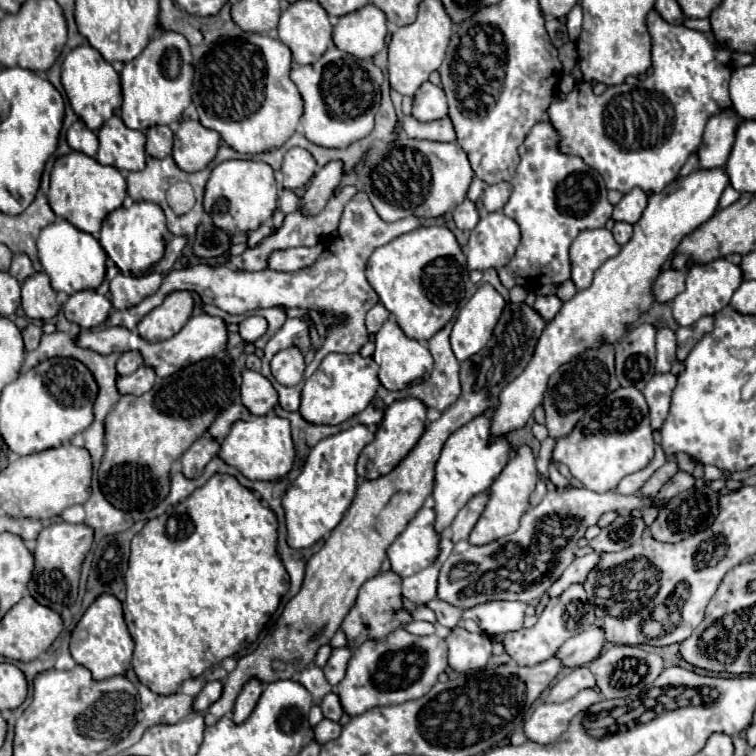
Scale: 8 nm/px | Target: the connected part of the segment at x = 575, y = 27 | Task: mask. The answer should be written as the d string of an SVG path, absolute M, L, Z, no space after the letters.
M575 5L571 13L567 15L567 31L569 31L571 41L575 41L581 33L581 7L579 5Z

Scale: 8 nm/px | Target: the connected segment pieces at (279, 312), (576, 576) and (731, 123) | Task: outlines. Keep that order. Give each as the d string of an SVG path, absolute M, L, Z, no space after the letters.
M267 307L267 309L255 309L255 311L251 311L251 315L261 315L261 317L265 317L267 319L267 323L269 323L269 329L267 329L267 333L261 337L261 349L265 347L265 343L281 329L281 325L285 323L285 319L287 319L287 311L283 309L283 307Z
M591 553L591 555L585 555L585 557L577 557L561 575L559 581L555 581L555 585L547 591L551 597L557 597L561 595L571 583L583 583L589 575L589 571L599 563L599 555L597 553Z
M733 107L719 111L713 115L705 127L703 143L699 147L699 169L713 169L721 167L727 163L733 141L735 141L735 131L743 119L733 111Z

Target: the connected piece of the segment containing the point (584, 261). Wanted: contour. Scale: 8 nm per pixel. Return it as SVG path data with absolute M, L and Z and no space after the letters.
M609 229L581 231L571 243L571 279L577 289L587 289L593 281L593 273L619 251L621 247Z

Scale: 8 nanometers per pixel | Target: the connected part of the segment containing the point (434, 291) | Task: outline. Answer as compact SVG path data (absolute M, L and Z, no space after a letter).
M419 227L373 251L367 265L367 281L377 291L381 303L389 309L391 317L405 331L405 335L417 341L427 341L455 315L455 309L465 291L465 283L469 281L469 269L455 235L447 227Z

